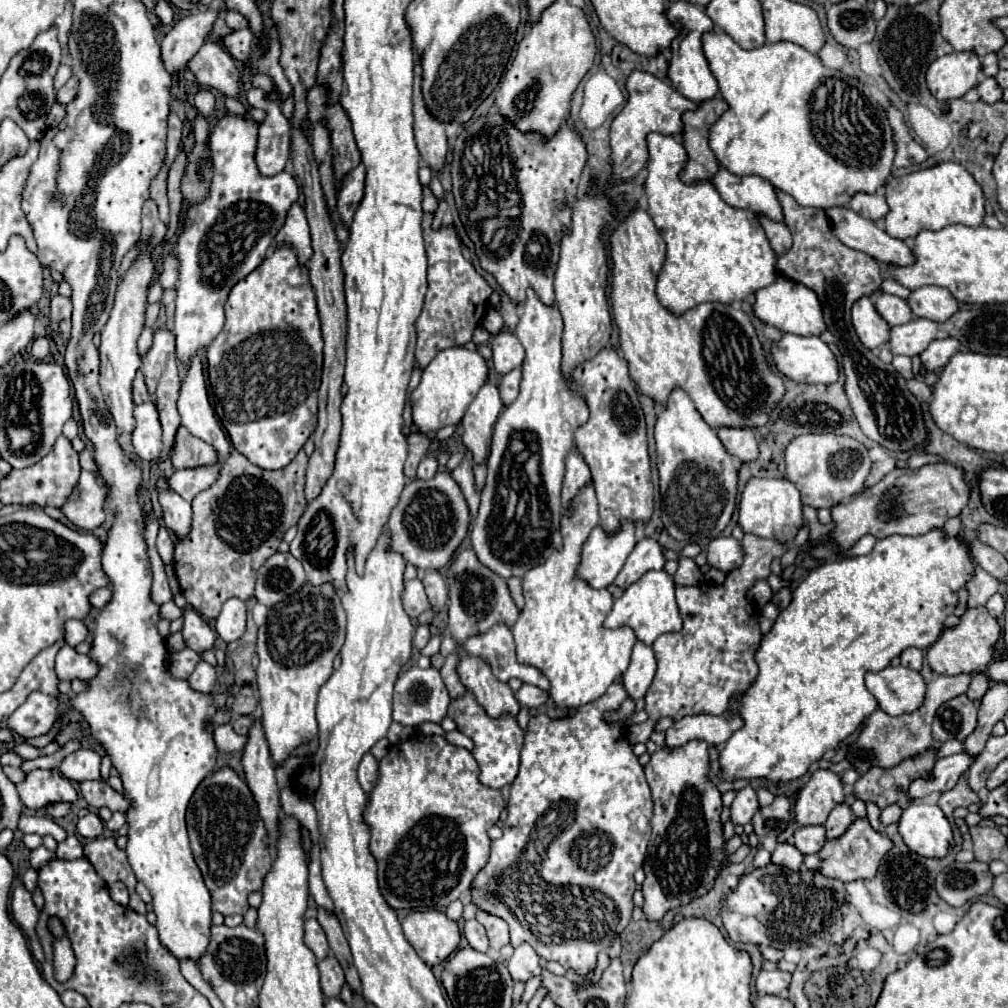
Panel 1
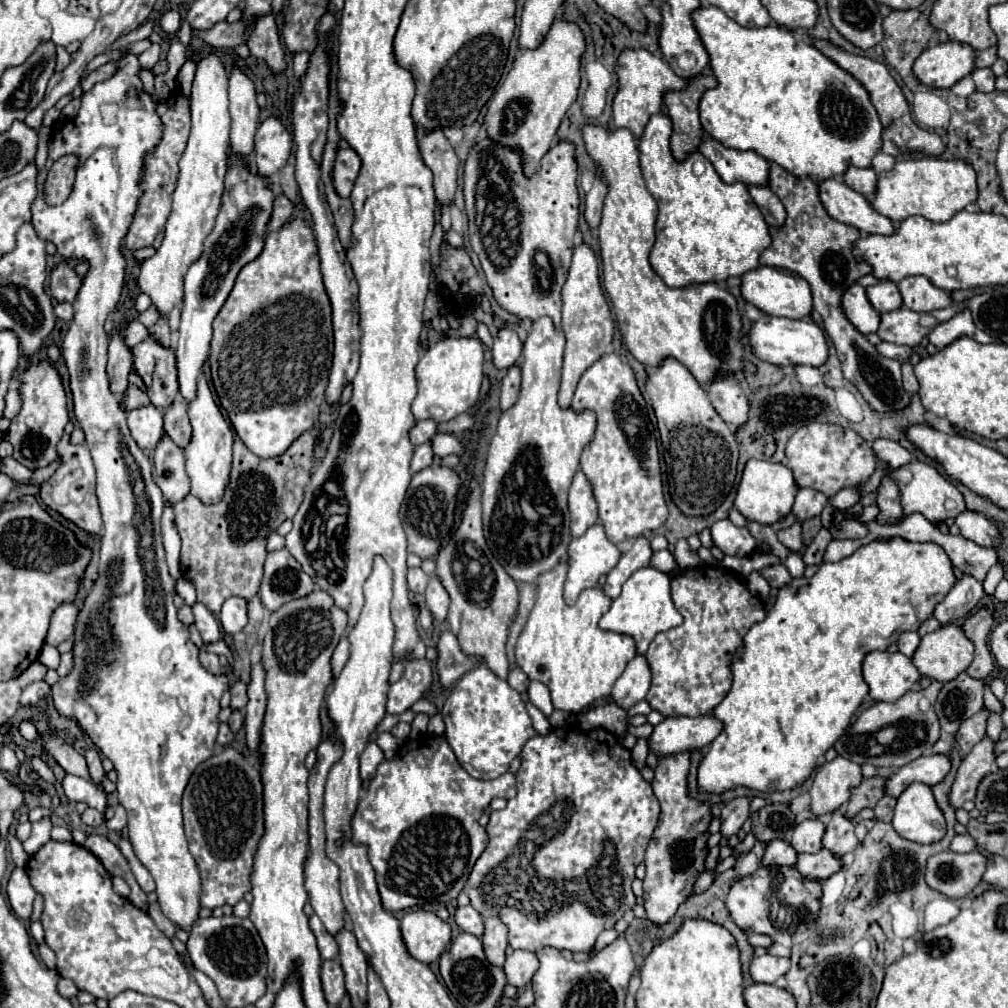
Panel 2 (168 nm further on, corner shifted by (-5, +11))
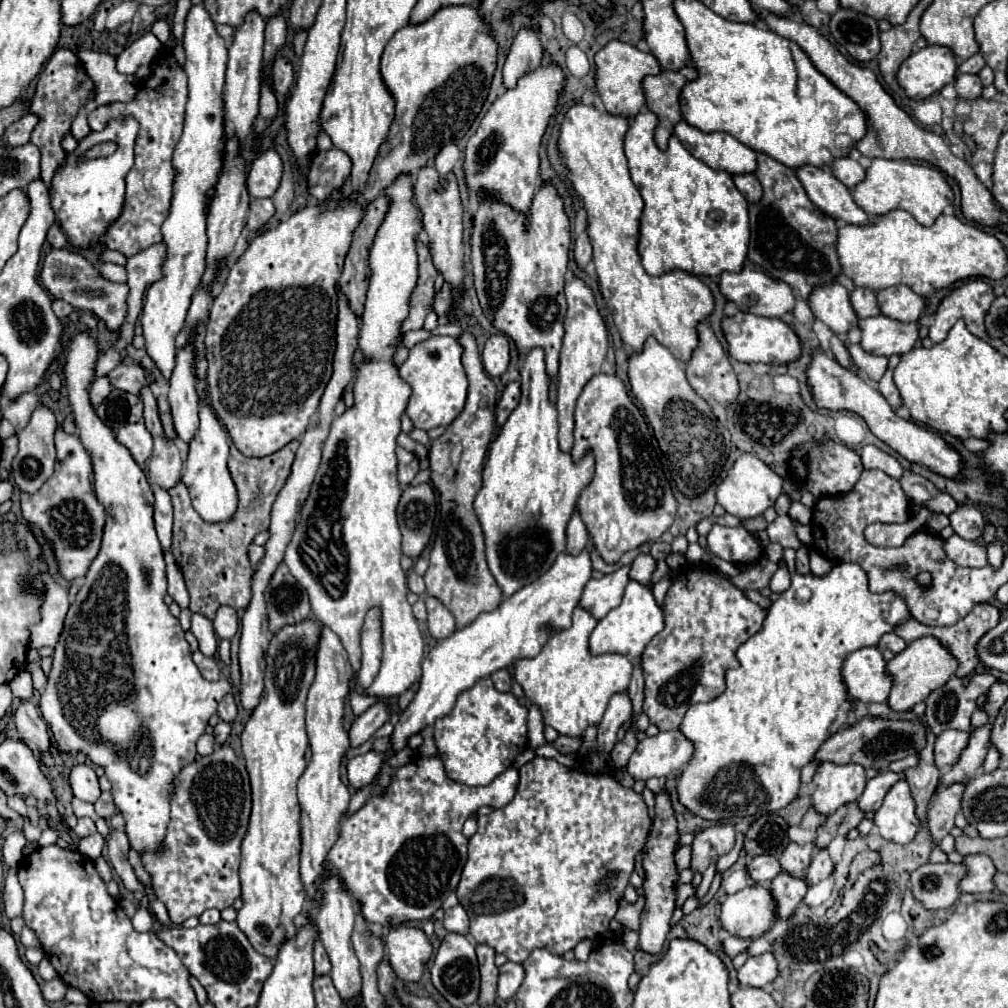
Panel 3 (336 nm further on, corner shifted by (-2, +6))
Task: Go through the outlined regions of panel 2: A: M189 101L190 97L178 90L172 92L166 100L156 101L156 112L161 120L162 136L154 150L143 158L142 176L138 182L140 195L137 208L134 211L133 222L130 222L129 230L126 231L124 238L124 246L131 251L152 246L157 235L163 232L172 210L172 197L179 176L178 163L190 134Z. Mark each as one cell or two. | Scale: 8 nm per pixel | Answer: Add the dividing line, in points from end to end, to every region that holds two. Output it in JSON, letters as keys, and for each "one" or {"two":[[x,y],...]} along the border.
{"A":"one"}

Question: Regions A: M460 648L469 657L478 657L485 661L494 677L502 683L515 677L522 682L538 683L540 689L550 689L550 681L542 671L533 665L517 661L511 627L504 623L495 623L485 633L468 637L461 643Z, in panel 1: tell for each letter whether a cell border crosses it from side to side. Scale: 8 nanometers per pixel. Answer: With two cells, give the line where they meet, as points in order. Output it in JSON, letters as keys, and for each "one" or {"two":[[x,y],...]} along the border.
{"A":"one"}

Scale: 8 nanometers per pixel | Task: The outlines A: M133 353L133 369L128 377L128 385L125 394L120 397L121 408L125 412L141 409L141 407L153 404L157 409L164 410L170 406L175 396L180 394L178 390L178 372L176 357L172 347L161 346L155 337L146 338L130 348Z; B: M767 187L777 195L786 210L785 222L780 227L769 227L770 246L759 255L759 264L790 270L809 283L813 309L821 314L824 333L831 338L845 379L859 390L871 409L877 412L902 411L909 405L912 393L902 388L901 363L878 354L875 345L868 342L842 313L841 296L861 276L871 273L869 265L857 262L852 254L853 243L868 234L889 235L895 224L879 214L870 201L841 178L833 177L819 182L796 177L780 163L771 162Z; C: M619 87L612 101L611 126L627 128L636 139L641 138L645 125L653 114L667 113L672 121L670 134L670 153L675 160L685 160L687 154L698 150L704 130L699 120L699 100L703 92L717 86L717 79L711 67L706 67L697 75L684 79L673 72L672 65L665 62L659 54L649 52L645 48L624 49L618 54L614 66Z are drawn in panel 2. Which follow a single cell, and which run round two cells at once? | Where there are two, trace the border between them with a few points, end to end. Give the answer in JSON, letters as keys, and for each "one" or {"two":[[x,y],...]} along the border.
{"A":{"two":[[133,372],[144,384],[145,393],[151,403]]},"B":{"two":[[818,182],[818,199],[824,209],[832,217],[852,225],[862,234]]},"C":{"two":[[686,79],[677,89],[665,90],[661,94],[663,109]]}}

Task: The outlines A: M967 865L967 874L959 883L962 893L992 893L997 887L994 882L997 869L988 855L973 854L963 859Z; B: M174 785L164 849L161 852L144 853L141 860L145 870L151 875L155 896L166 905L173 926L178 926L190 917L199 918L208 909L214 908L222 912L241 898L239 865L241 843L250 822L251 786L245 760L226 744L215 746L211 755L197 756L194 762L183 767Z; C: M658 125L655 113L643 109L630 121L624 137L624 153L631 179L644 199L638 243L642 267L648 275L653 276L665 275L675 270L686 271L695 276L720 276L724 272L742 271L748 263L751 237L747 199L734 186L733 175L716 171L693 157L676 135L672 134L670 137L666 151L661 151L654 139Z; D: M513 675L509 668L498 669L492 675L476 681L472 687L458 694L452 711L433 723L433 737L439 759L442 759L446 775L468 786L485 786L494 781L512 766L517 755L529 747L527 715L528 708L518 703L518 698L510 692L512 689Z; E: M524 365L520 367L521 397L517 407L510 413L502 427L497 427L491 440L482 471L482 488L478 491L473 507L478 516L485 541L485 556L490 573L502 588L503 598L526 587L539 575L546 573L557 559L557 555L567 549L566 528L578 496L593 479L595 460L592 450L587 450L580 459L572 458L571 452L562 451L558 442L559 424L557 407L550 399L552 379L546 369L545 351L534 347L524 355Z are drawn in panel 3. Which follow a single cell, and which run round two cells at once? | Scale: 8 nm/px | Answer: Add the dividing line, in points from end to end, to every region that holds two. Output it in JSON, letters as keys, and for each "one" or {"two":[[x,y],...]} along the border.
{"A":"one","B":"one","C":"one","D":{"two":[[489,675],[493,684],[500,691],[509,692]]},"E":"one"}

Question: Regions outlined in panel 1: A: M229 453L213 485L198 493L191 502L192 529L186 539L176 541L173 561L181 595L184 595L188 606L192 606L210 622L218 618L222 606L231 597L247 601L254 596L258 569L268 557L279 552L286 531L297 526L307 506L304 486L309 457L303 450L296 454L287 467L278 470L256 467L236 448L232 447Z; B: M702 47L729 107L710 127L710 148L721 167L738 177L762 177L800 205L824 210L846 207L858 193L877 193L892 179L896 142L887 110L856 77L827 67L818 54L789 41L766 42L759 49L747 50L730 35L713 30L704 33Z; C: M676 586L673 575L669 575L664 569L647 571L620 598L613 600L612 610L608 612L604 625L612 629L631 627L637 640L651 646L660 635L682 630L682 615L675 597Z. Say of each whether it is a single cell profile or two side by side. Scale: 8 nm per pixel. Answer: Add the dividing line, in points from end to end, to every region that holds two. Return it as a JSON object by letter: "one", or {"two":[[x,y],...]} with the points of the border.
{"A":"one","B":"one","C":"one"}

